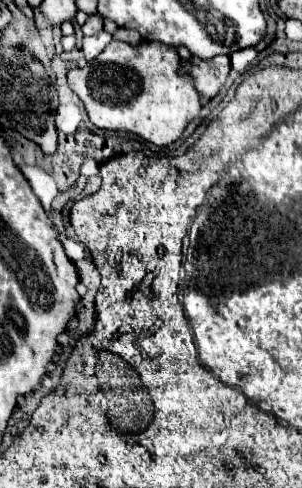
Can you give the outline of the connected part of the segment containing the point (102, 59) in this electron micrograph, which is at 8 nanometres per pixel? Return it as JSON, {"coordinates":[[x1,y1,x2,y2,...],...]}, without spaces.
{"coordinates":[[112,40,110,46,86,68,74,68,68,72,68,84,78,94,88,110,88,118,96,128,102,130,124,130,138,134,140,138,156,144,168,146,182,136,186,126,200,114,200,94,194,86,194,78,190,74,180,72,180,56,172,46,162,42,140,42,138,46]]}

